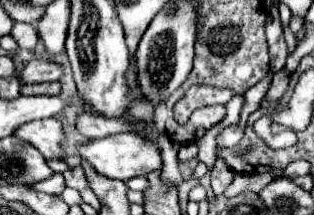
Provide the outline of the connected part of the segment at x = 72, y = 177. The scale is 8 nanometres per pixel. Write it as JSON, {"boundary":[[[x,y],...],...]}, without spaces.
{"boundary":[[[80,165],[72,167],[69,171],[63,173],[63,177],[65,179],[65,185],[69,188],[83,189],[83,187],[89,187],[87,181],[85,181],[85,177],[83,177],[83,169],[81,169]]]}

